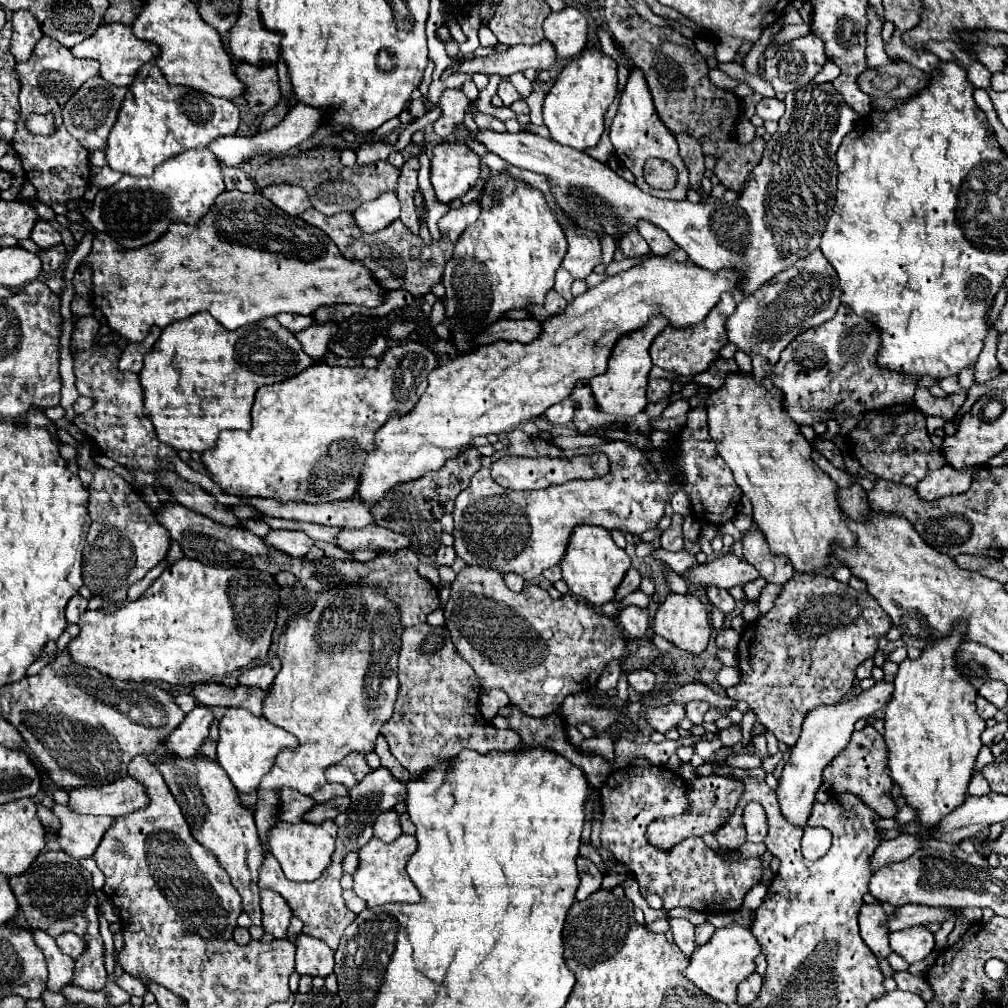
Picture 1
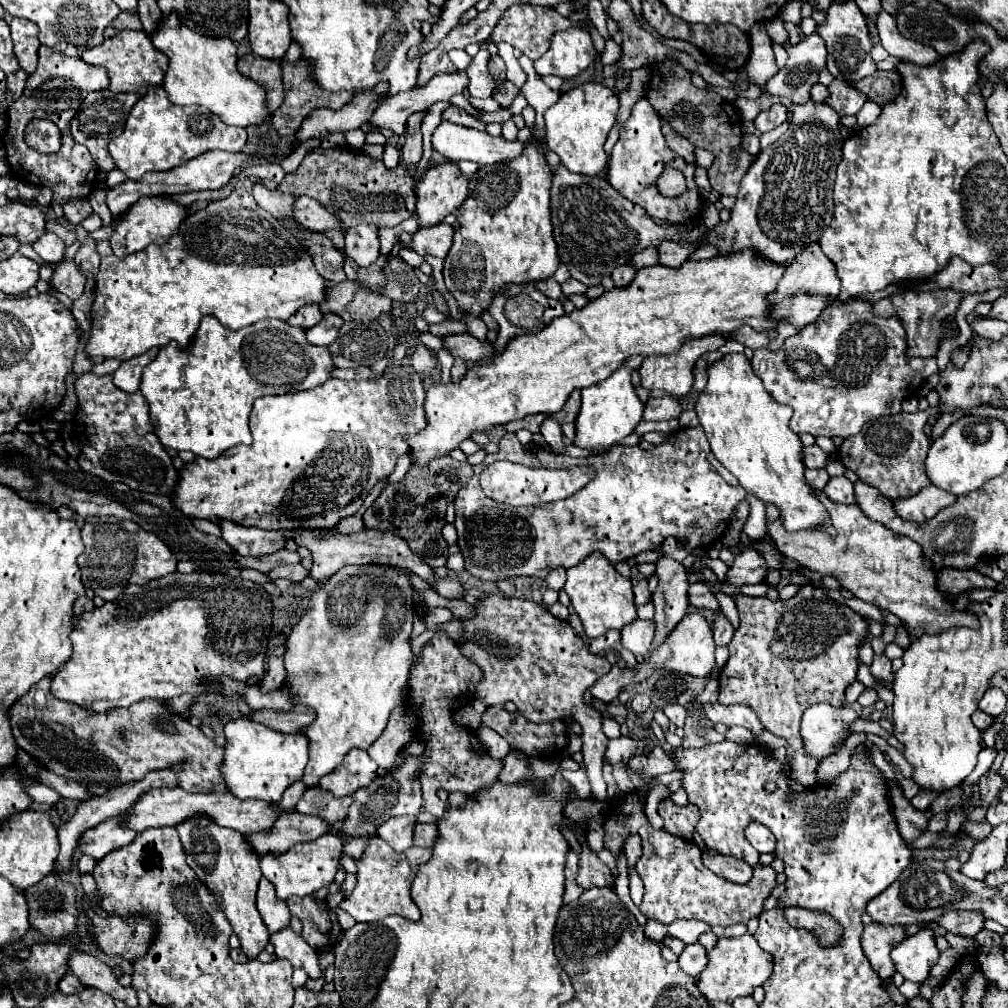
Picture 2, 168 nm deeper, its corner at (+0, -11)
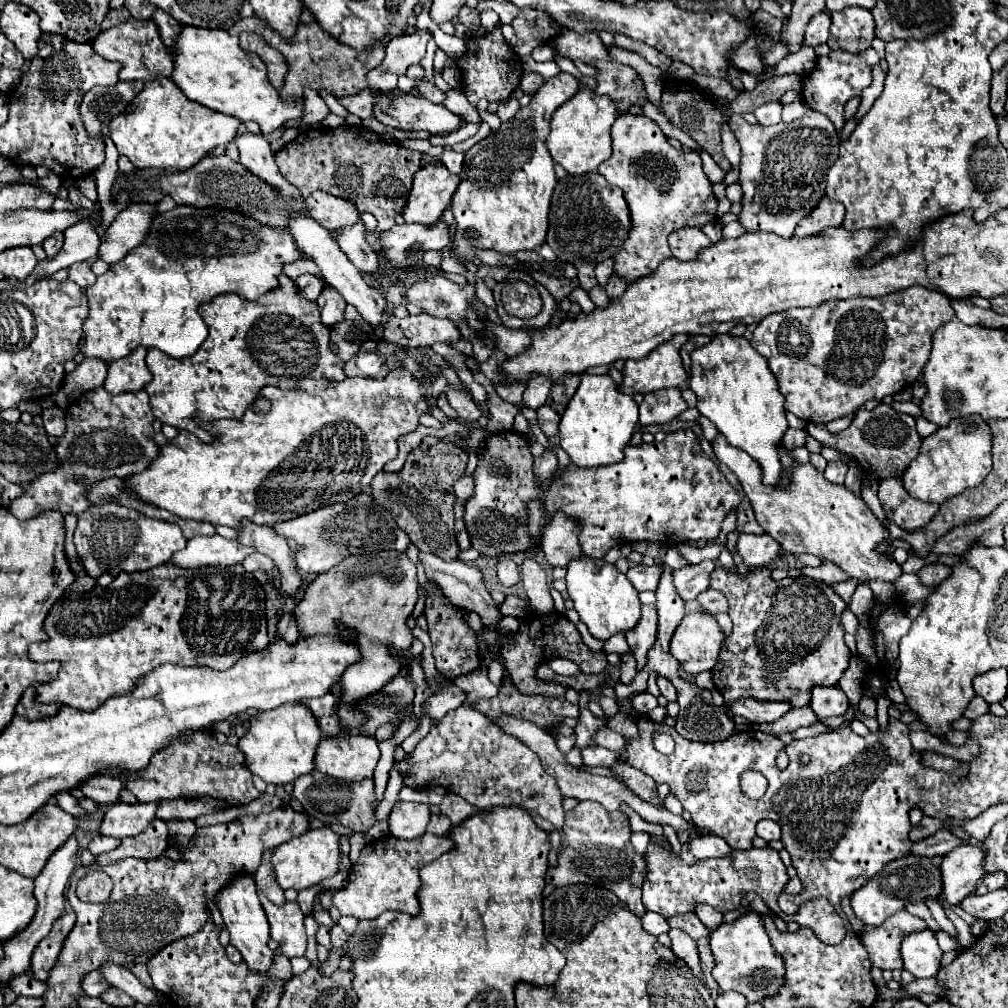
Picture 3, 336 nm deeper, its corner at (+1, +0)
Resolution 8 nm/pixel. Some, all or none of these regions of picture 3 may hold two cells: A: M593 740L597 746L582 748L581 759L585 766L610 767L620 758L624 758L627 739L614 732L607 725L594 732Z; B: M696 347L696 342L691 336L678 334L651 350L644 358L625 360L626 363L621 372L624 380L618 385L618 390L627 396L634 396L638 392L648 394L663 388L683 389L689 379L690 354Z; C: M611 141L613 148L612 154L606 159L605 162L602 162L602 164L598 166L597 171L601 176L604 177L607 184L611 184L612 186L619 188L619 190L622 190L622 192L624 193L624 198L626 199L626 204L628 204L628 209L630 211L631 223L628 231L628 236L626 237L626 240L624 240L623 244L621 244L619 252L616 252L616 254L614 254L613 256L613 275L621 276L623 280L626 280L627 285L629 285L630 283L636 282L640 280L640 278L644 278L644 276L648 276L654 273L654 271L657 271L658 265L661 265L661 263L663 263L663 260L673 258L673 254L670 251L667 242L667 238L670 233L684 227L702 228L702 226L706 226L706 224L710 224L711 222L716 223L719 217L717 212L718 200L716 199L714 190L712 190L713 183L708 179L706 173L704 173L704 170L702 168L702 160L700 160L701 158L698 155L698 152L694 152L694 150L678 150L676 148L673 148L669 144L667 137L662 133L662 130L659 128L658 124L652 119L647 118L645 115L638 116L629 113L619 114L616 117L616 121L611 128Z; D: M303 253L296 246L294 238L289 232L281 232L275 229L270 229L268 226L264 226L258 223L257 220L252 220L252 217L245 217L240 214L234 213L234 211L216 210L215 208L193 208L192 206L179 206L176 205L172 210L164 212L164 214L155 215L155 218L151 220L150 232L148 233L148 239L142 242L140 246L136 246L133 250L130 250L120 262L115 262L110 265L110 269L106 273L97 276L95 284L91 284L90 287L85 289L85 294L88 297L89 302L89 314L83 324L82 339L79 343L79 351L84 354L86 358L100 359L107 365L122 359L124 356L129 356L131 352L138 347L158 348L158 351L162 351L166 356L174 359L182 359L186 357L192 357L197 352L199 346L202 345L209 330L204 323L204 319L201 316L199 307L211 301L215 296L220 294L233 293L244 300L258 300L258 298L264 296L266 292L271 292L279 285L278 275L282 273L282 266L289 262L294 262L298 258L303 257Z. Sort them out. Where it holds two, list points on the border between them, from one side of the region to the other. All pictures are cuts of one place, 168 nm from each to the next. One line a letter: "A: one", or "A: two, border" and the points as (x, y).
A: two, border (597, 745), (613, 751), (619, 758)
B: two, border (690, 336), (678, 351), (682, 365), (687, 371)
C: one
D: one

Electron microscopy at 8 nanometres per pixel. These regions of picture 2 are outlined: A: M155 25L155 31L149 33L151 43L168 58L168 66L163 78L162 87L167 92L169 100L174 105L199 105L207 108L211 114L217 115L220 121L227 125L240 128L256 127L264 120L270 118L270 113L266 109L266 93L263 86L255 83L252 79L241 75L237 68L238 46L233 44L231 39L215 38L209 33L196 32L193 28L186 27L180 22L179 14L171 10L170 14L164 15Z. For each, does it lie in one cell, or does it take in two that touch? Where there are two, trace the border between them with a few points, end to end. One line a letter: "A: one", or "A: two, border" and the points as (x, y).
A: one

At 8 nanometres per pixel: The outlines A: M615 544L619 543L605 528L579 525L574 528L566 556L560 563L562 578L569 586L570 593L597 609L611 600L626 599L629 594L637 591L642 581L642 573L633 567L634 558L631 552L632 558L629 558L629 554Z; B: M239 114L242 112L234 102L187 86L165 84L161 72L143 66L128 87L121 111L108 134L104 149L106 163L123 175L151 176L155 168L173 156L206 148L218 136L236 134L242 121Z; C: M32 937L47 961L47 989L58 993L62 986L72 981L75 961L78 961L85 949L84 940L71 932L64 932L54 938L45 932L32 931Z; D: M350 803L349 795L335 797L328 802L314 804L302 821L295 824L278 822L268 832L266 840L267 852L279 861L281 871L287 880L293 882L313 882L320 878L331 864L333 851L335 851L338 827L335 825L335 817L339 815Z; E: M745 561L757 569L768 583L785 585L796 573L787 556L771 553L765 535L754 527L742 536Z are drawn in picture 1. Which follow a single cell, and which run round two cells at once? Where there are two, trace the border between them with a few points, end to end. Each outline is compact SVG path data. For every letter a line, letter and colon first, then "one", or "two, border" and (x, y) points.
A: two, border (632, 566), (622, 578), (615, 592), (616, 598)
B: one
C: two, border (55, 938), (58, 947), (64, 953), (70, 955), (74, 961)
D: two, border (334, 820), (326, 819), (320, 823), (302, 821)
E: one

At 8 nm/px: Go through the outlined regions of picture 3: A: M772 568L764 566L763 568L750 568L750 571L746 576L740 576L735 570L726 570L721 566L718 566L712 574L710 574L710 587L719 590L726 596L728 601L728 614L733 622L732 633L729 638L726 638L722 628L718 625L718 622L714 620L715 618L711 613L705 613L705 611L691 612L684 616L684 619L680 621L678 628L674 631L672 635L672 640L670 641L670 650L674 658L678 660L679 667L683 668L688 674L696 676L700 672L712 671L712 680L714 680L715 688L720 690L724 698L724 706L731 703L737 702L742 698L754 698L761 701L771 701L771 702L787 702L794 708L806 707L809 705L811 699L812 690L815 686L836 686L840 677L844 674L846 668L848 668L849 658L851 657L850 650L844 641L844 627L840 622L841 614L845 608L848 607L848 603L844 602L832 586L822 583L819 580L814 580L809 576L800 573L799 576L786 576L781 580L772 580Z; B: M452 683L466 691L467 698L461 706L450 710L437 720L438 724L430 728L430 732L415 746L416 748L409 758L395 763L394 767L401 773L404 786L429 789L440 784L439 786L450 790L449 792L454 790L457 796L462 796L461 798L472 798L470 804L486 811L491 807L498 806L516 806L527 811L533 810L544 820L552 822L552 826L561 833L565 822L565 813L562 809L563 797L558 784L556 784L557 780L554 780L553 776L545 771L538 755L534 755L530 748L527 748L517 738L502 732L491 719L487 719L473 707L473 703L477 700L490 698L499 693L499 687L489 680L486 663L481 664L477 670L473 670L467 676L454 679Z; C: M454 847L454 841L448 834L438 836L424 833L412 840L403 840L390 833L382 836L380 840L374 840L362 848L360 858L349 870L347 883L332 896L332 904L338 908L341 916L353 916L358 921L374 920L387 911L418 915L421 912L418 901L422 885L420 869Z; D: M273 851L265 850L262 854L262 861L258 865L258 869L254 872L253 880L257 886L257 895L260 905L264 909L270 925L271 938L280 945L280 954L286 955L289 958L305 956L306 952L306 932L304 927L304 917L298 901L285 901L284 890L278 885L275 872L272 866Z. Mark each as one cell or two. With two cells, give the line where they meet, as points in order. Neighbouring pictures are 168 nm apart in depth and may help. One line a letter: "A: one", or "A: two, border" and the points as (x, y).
A: two, border (728, 638), (723, 642), (718, 654), (718, 661), (711, 670)
B: one
C: one
D: two, border (258, 890), (273, 903), (280, 904), (285, 901)

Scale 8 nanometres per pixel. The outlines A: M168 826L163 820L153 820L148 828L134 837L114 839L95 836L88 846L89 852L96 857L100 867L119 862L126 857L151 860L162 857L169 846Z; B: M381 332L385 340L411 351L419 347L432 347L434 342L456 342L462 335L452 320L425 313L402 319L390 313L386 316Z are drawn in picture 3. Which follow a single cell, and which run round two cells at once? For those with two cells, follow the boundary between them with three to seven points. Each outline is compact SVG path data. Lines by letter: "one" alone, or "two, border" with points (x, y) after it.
A: two, border (121, 840), (114, 849), (95, 856)
B: one

